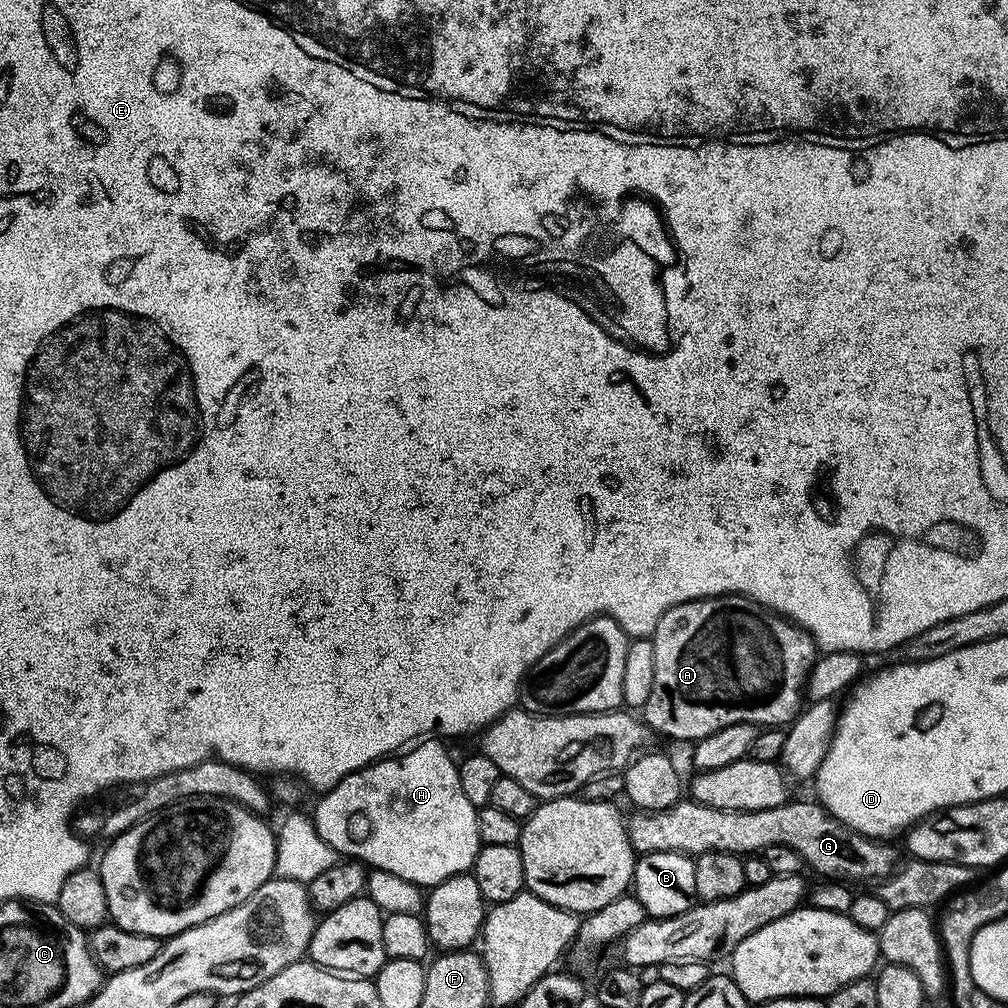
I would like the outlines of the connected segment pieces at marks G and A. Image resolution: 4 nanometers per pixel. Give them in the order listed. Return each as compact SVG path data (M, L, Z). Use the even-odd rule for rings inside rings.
M682 798L674 806L659 810L636 810L627 817L628 837L632 849L637 854L646 852L682 852L693 858L707 852L735 852L737 854L760 854L765 848L774 846L790 846L790 850L798 850L805 865L820 875L820 878L843 878L845 881L873 880L879 882L885 876L892 875L902 863L902 855L895 848L895 843L884 838L863 836L852 828L848 828L838 818L834 818L819 802L811 804L808 800L793 799L782 806L774 806L770 810L754 810L753 812L735 812L734 810L714 810L714 806L700 804L691 798Z
M709 596L707 600L691 600L685 604L674 606L662 614L655 632L650 637L654 646L654 690L650 690L650 698L644 703L642 719L653 733L661 732L672 740L692 740L702 742L710 734L728 732L739 724L760 724L761 729L774 728L777 726L791 725L792 721L800 715L802 705L806 700L806 685L808 676L812 673L812 667L816 665L818 649L812 641L812 635L797 624L792 623L785 616L779 616L777 612L771 612L761 604L754 603L747 596Z

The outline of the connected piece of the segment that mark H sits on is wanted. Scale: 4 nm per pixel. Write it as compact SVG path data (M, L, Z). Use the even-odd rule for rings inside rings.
M421 739L403 754L392 754L359 768L321 795L324 797L316 804L314 823L333 852L358 860L369 869L394 874L424 890L431 890L452 876L465 875L471 869L482 847L476 817L478 809L462 794L457 761L452 761L440 740L443 739Z

